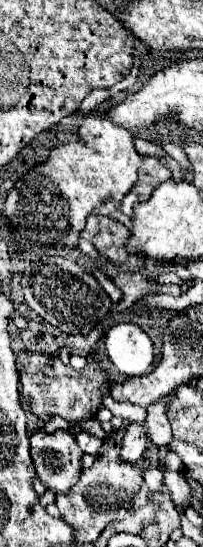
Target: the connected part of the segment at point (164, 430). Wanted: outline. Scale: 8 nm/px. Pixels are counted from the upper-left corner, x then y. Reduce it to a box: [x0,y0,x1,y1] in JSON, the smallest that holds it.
[145,398,171,444]

